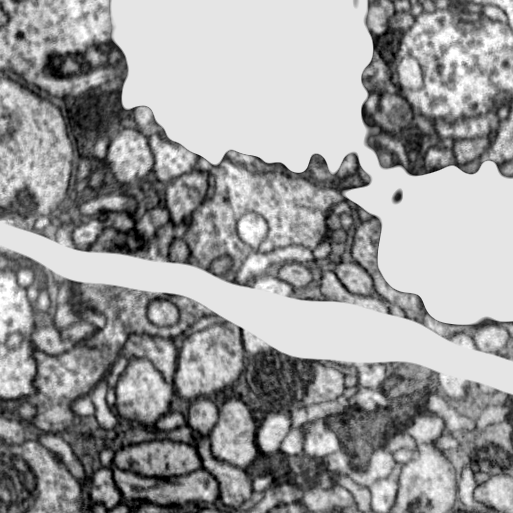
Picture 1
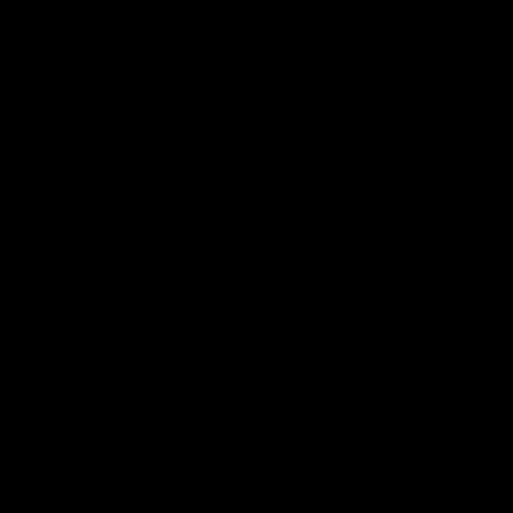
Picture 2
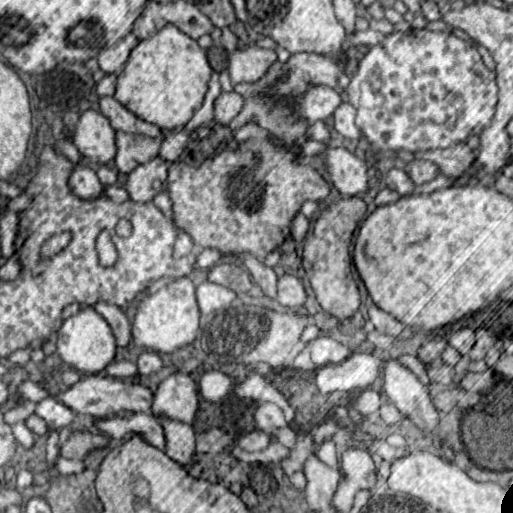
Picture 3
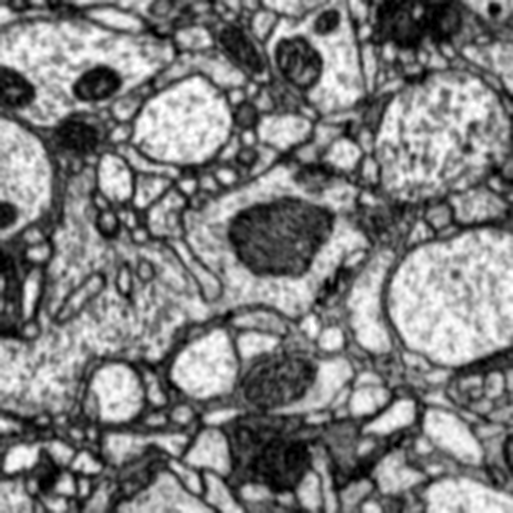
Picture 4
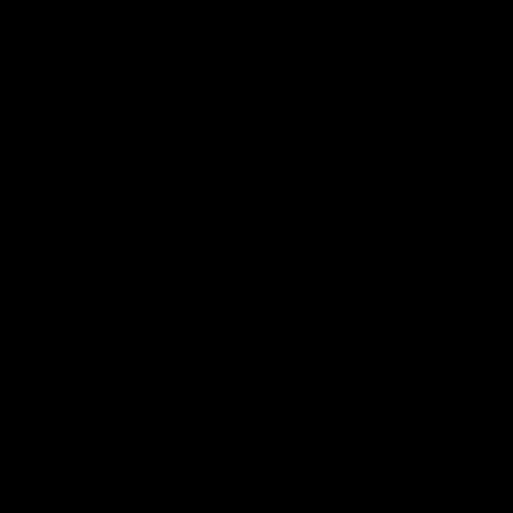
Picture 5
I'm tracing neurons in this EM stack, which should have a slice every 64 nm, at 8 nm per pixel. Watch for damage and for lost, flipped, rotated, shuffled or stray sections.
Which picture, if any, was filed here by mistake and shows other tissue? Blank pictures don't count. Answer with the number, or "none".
none

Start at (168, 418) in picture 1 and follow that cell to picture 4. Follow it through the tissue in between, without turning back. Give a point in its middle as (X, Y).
(156, 420)

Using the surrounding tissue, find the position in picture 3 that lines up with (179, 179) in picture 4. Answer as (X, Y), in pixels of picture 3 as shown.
(170, 138)

